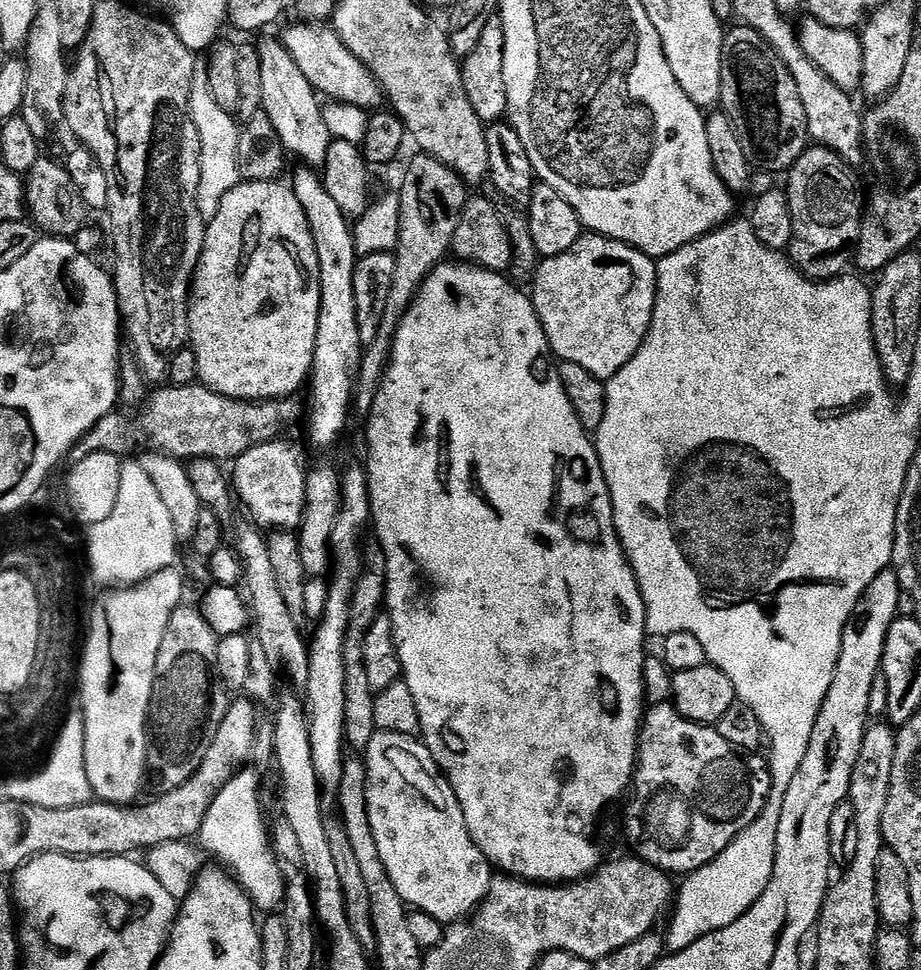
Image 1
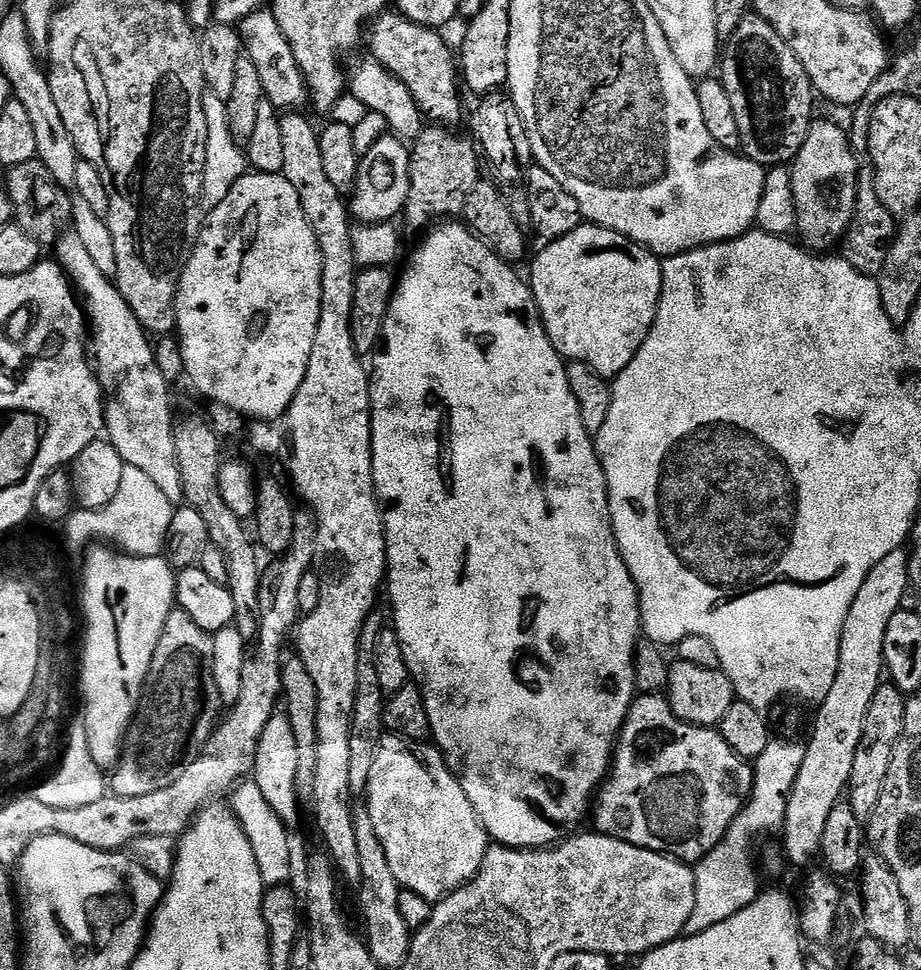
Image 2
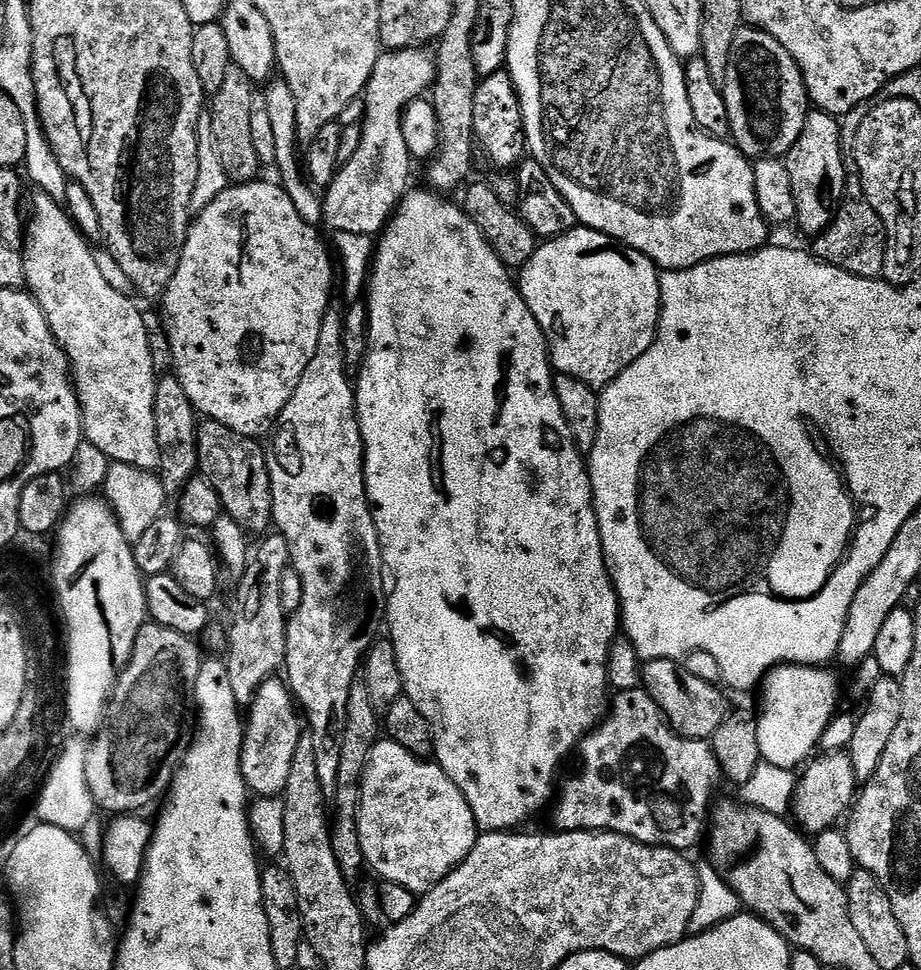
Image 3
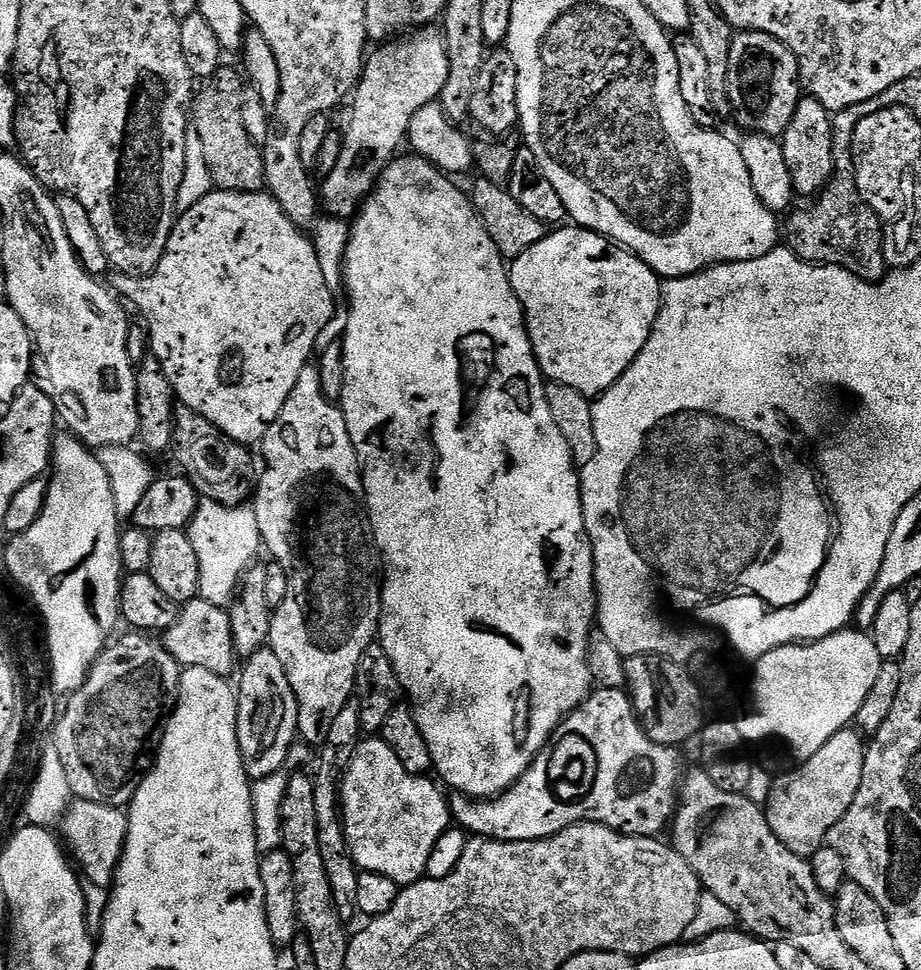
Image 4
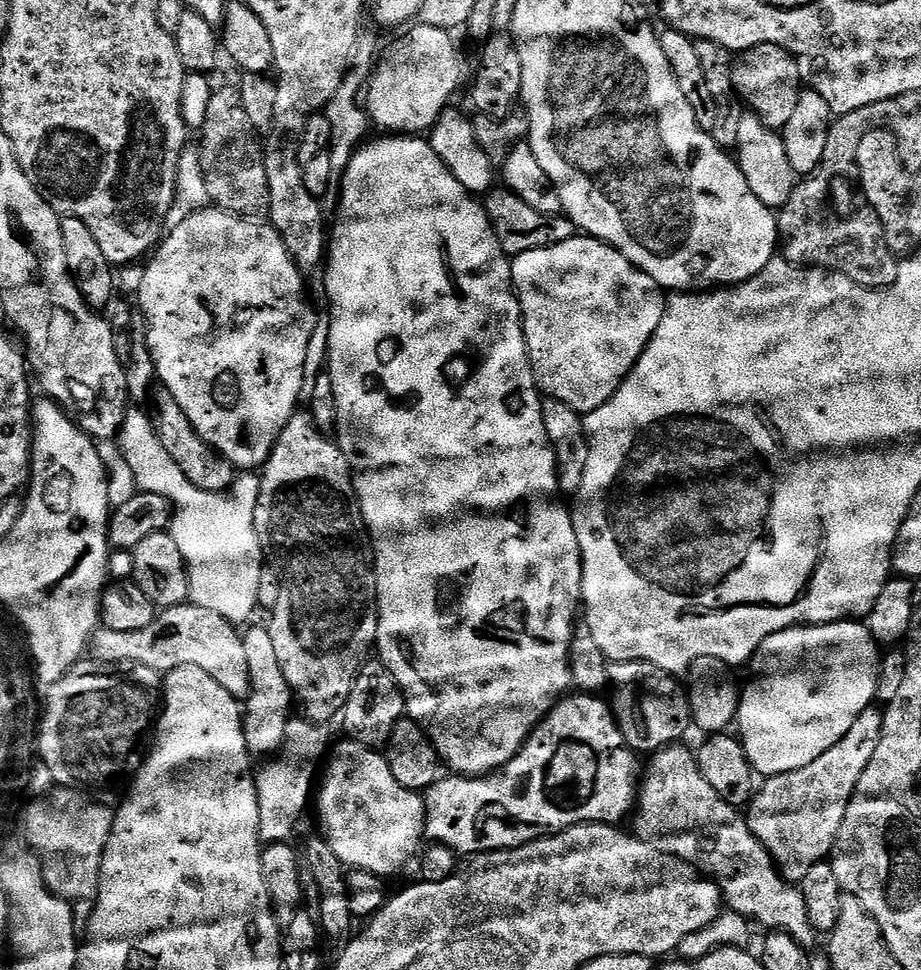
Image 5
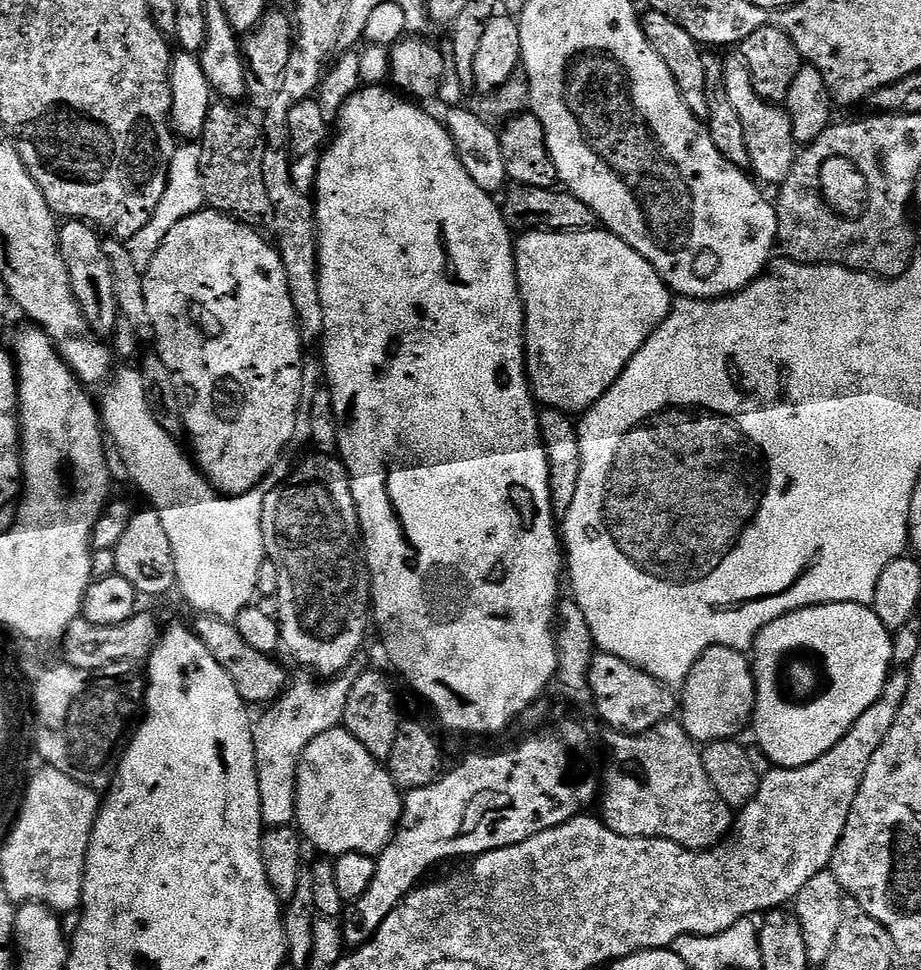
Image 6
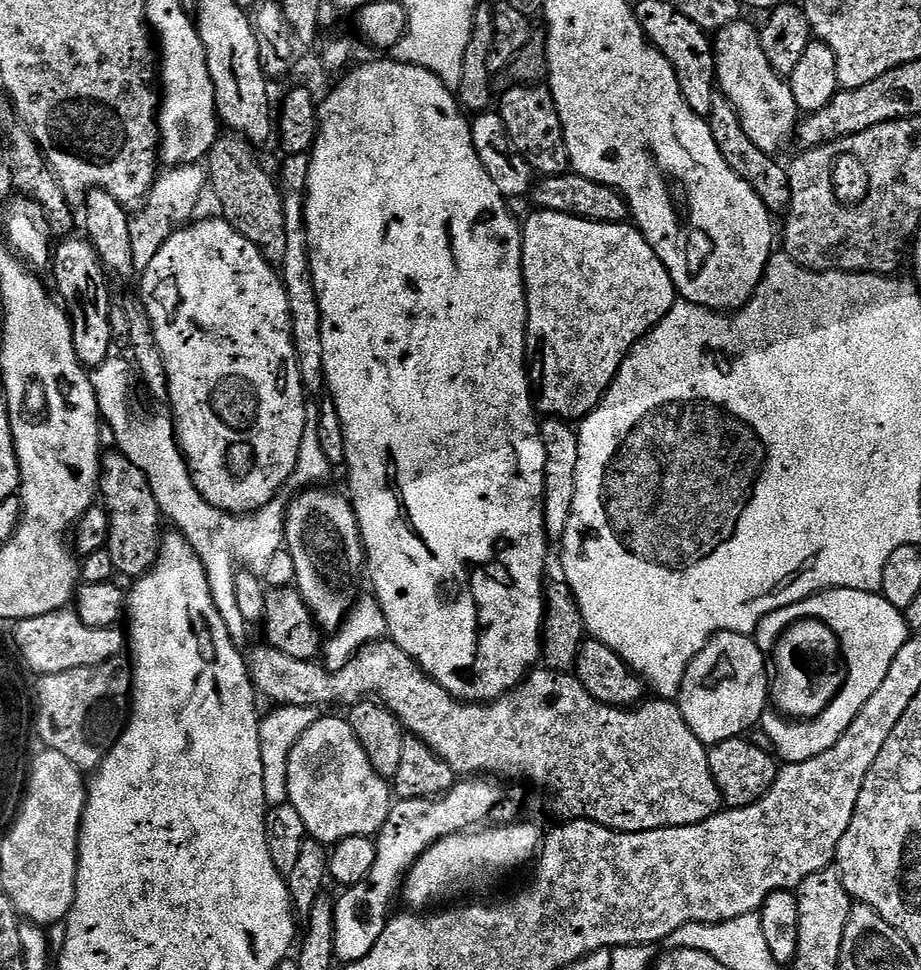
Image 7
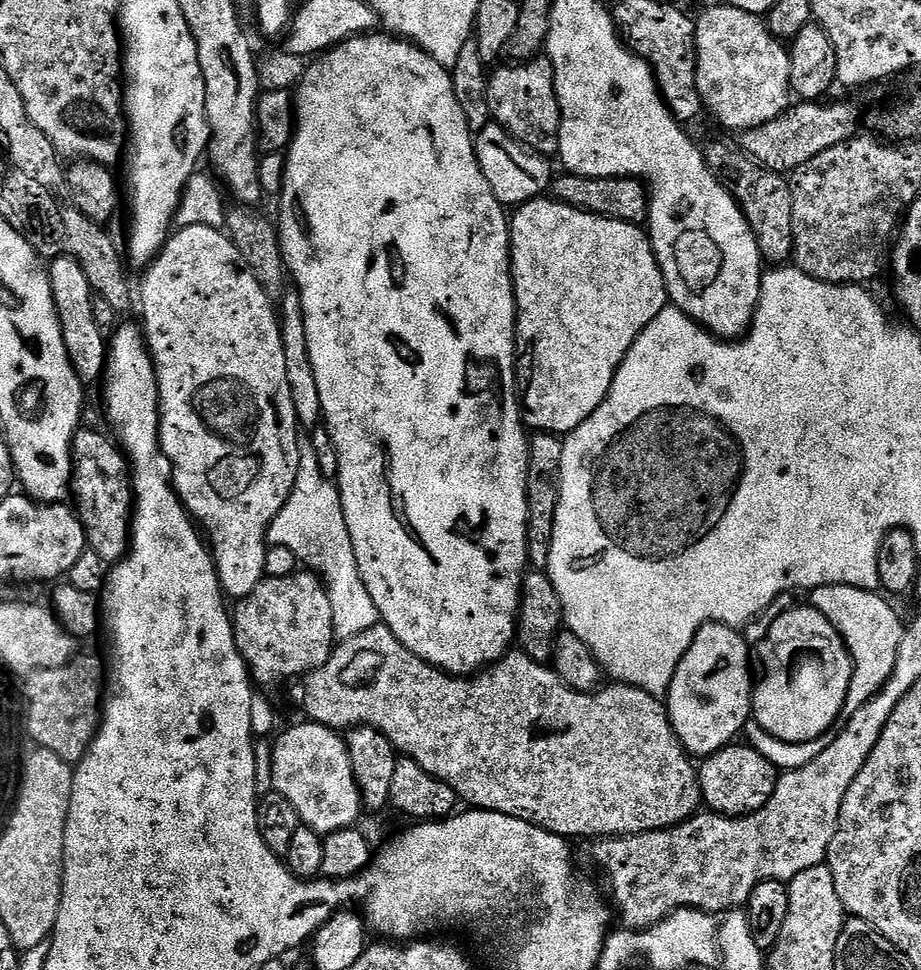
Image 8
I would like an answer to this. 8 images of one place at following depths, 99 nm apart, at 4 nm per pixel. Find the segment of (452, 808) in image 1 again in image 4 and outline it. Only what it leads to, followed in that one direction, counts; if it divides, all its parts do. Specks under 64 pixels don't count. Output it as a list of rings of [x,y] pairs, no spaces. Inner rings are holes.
[[[383,738],[361,739],[356,747],[350,766],[340,781],[340,807],[344,813],[344,833],[348,839],[348,850],[356,861],[357,869],[384,875],[399,886],[417,884],[425,879],[428,863],[454,817],[450,811],[450,800],[440,793],[441,785],[427,775],[411,776],[402,766],[398,754]]]

